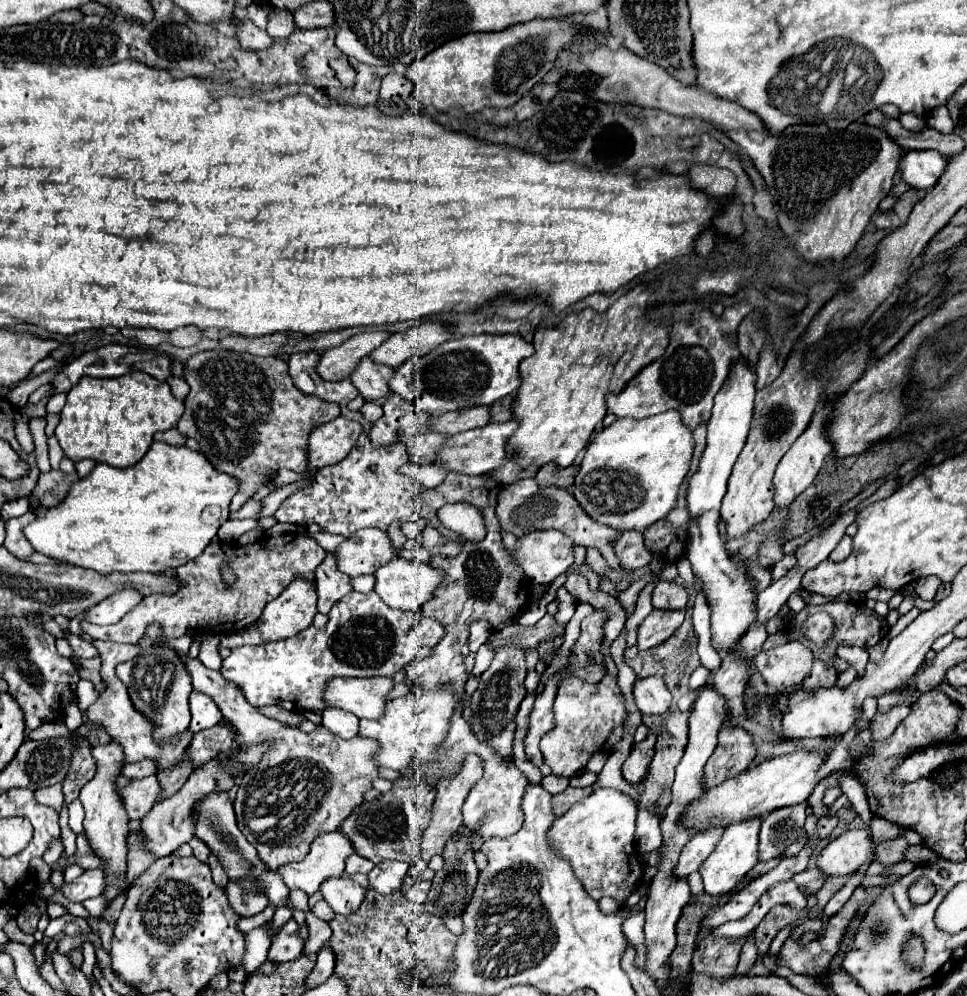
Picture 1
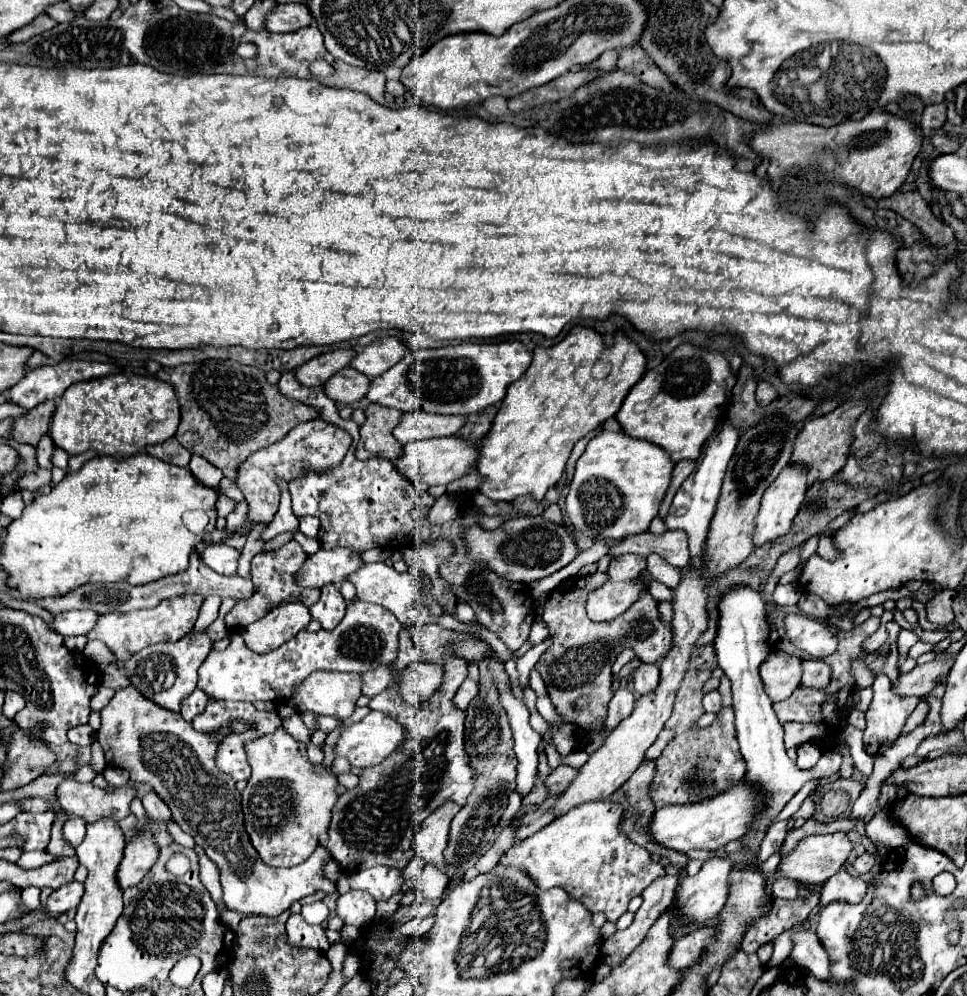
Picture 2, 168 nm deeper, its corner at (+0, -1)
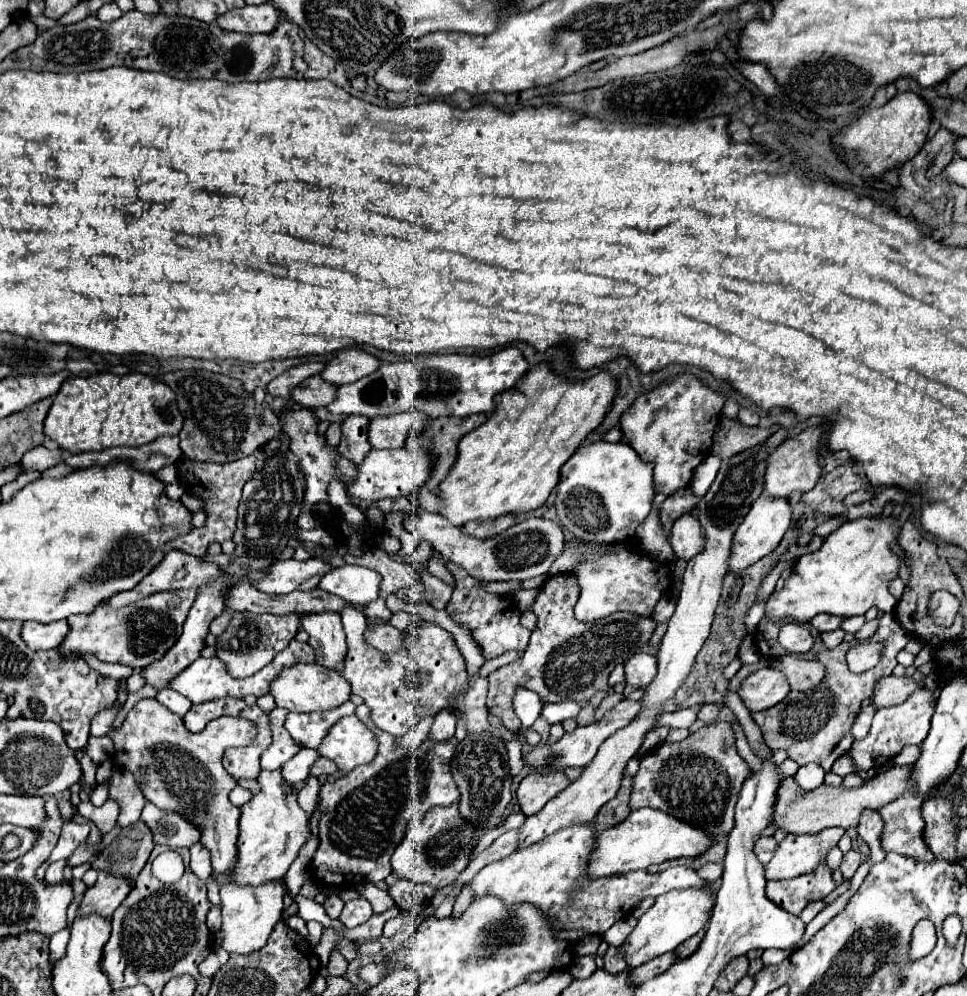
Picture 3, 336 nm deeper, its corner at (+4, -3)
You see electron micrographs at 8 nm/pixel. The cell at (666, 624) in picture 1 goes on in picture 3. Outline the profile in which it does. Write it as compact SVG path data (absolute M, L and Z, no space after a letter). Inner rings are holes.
M563 573L563 575L553 575L549 577L541 589L537 591L537 597L531 605L531 611L537 615L537 625L531 633L531 641L527 651L515 659L513 663L499 667L497 671L493 671L487 679L489 679L489 695L487 695L487 709L501 719L503 725L512 731L519 731L521 722L513 709L513 697L517 687L525 687L539 695L545 703L561 703L565 699L573 699L581 705L581 713L577 717L577 723L583 727L587 723L593 723L593 713L595 709L589 705L589 699L595 691L607 691L607 677L613 671L615 665L627 661L633 653L637 653L641 647L645 647L655 631L655 621L653 619L645 619L645 617L637 617L631 613L613 613L605 619L593 621L593 623L581 623L575 619L573 615L573 607L577 603L579 597L579 585L577 585L577 577L573 577L573 573Z

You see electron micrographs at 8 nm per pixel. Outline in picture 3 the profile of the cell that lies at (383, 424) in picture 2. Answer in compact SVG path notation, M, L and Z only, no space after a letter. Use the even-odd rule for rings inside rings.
M359 415L345 417L345 421L341 423L341 441L337 451L355 465L361 463L367 451L371 451L371 445L367 443L367 423L369 419Z

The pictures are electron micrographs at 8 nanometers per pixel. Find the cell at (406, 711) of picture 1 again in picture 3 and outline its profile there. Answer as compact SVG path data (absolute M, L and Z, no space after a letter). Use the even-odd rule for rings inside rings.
M353 715L339 719L319 745L319 755L335 761L341 771L353 771L357 765L371 763L377 755L375 735Z

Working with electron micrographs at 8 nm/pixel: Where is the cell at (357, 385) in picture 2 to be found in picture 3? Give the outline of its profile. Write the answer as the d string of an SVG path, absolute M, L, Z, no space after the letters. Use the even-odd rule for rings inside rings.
M311 375L291 391L291 399L307 409L325 407L335 399L335 387L331 387L331 383L323 383L319 375Z

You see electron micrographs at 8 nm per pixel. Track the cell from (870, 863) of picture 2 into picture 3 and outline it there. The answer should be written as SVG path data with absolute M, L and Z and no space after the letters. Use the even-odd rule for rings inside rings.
M851 849L849 853L845 853L843 861L841 861L841 873L843 873L843 877L849 881L855 875L855 871L857 871L859 865L861 865L861 853L857 849Z

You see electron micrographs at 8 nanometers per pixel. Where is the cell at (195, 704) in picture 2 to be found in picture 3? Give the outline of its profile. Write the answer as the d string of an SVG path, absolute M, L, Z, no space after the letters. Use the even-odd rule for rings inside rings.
M169 687L161 689L155 699L157 699L161 705L165 705L171 713L175 713L175 715L179 715L179 717L185 717L185 713L191 709L191 701L183 699L183 695L171 691Z

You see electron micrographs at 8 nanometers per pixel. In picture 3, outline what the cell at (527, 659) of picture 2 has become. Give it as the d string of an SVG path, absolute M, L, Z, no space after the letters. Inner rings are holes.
M519 689L513 699L513 707L515 707L517 717L521 719L521 729L529 729L535 723L535 719L541 715L543 703L537 693L527 691L527 689Z

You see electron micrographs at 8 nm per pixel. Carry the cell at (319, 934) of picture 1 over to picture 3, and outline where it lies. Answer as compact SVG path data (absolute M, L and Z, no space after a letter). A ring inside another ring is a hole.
M333 951L333 955L331 955L331 961L329 961L329 973L331 975L339 975L339 977L343 977L345 975L345 971L347 971L347 959L339 953L339 951Z

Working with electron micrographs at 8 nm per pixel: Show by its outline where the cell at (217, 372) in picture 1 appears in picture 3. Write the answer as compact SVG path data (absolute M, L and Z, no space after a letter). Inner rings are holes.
M173 371L159 377L167 383L175 395L179 411L185 417L181 437L183 455L197 461L227 463L255 453L267 441L271 441L281 431L279 417L271 411L263 411L263 425L259 427L255 417L255 401L247 391L243 391L237 379L209 371Z

